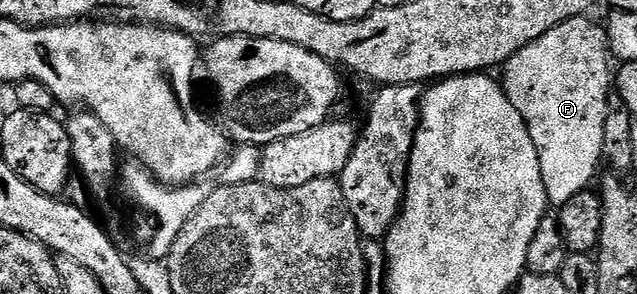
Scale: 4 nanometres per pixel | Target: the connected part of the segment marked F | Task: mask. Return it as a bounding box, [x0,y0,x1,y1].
[502,16,614,207]

